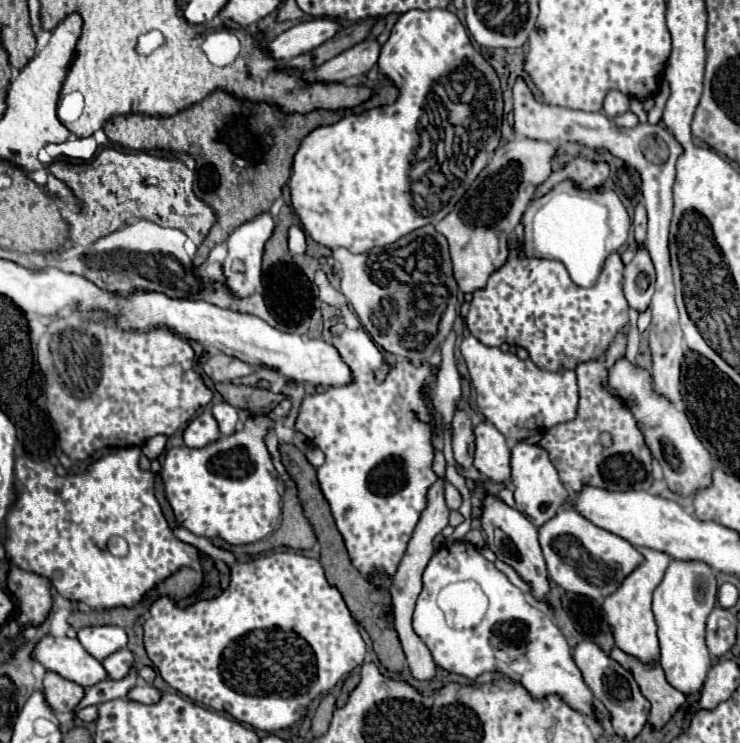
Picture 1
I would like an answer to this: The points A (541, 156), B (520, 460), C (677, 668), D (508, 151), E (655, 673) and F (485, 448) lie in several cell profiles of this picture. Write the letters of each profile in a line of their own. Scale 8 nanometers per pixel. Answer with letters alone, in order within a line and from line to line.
A D
B
C
E
F

